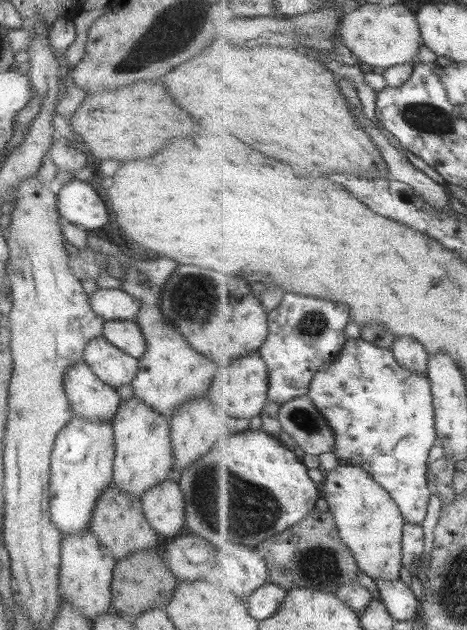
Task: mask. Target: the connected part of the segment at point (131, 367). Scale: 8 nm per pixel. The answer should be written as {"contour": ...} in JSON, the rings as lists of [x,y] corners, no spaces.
{"contour":[[[104,337],[90,338],[82,360],[103,383],[113,387],[131,382],[138,370],[138,359],[112,346]]]}

